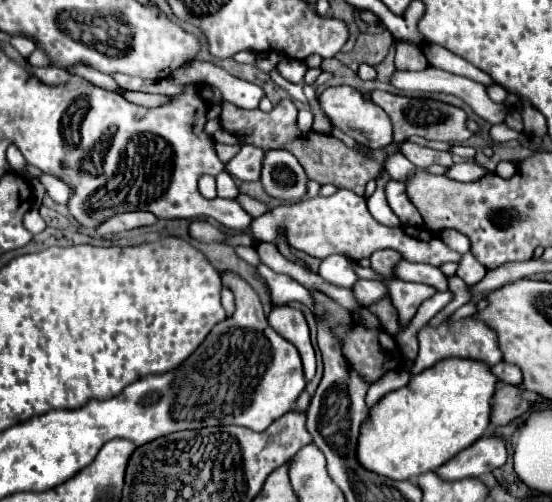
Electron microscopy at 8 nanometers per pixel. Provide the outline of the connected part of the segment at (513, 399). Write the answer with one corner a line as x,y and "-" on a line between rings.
501,386
493,394
493,408
491,408
491,424
493,426
507,426
511,420
519,418
527,412
529,402
519,398
517,386

